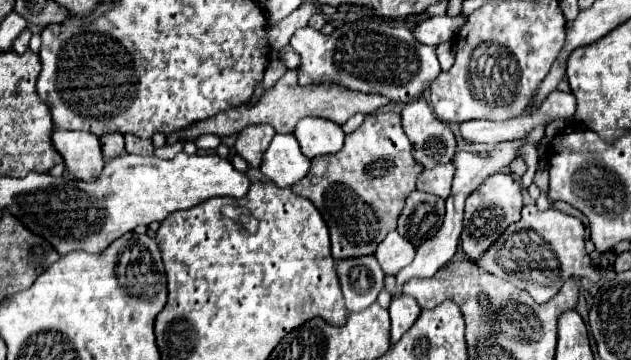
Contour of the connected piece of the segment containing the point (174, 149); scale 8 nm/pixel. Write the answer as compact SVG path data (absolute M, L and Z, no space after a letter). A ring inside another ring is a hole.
M175 142L175 144L167 144L167 146L163 146L163 148L157 148L155 150L155 156L159 156L159 158L165 158L165 160L171 160L173 156L177 156L179 152L183 152L183 142Z

